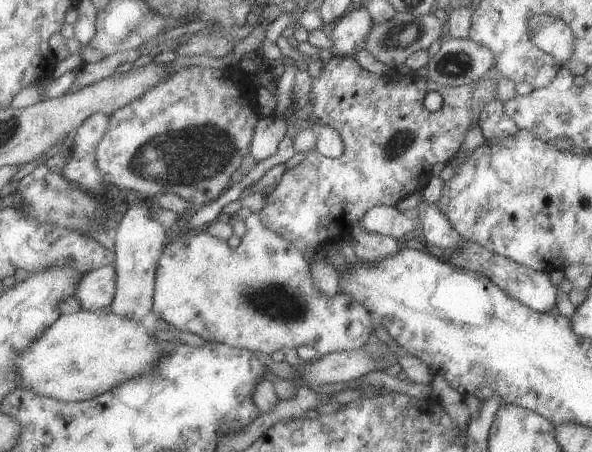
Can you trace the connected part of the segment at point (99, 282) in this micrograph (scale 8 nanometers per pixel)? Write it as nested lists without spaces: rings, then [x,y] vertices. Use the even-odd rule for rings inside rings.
[[[114,264],[86,273],[78,286],[77,299],[83,311],[113,307],[118,290],[118,268]]]

